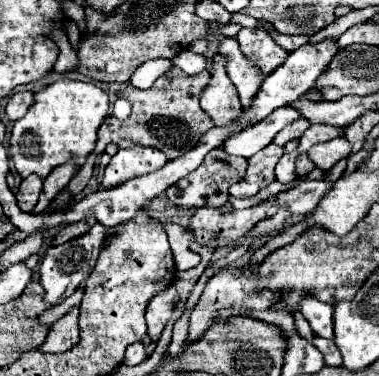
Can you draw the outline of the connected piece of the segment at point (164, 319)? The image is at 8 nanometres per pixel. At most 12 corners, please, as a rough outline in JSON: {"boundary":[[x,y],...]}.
{"boundary":[[175,284],[163,288],[145,312],[151,342],[177,310]]}

